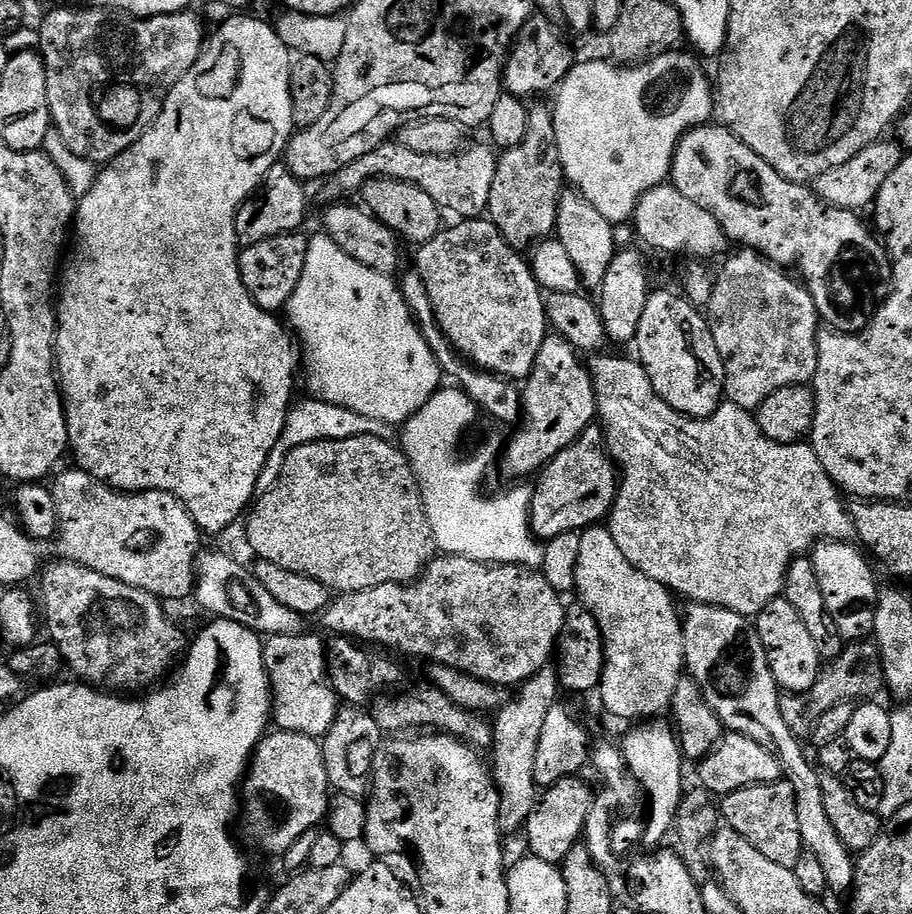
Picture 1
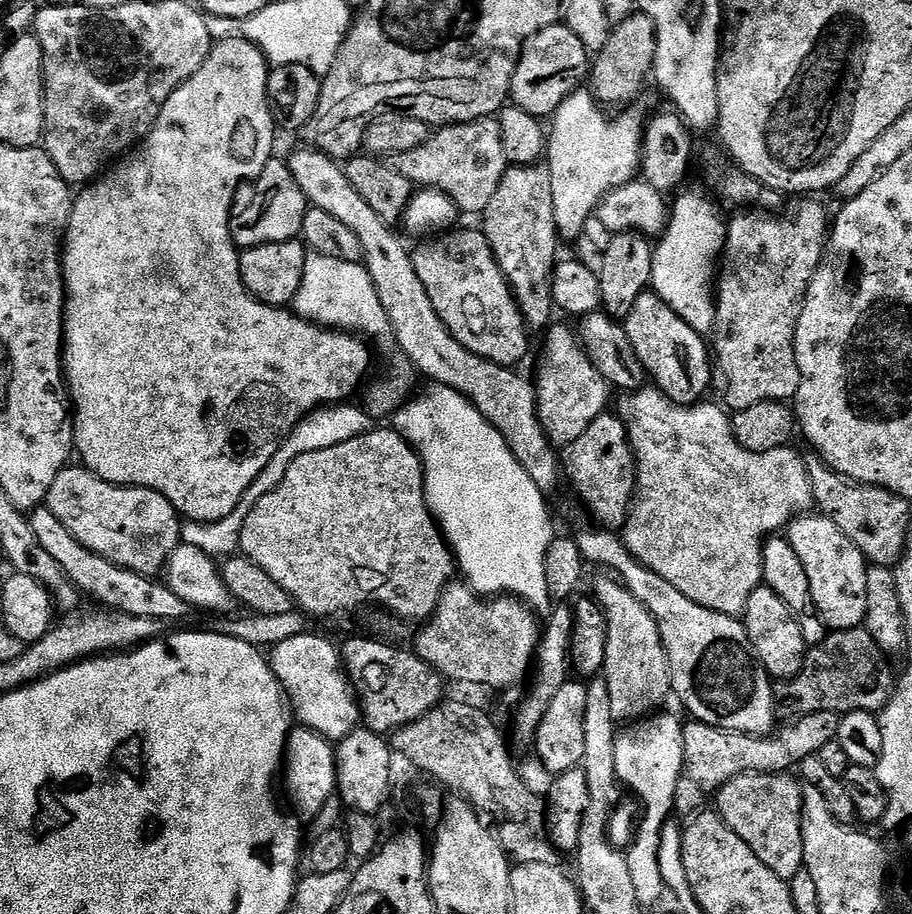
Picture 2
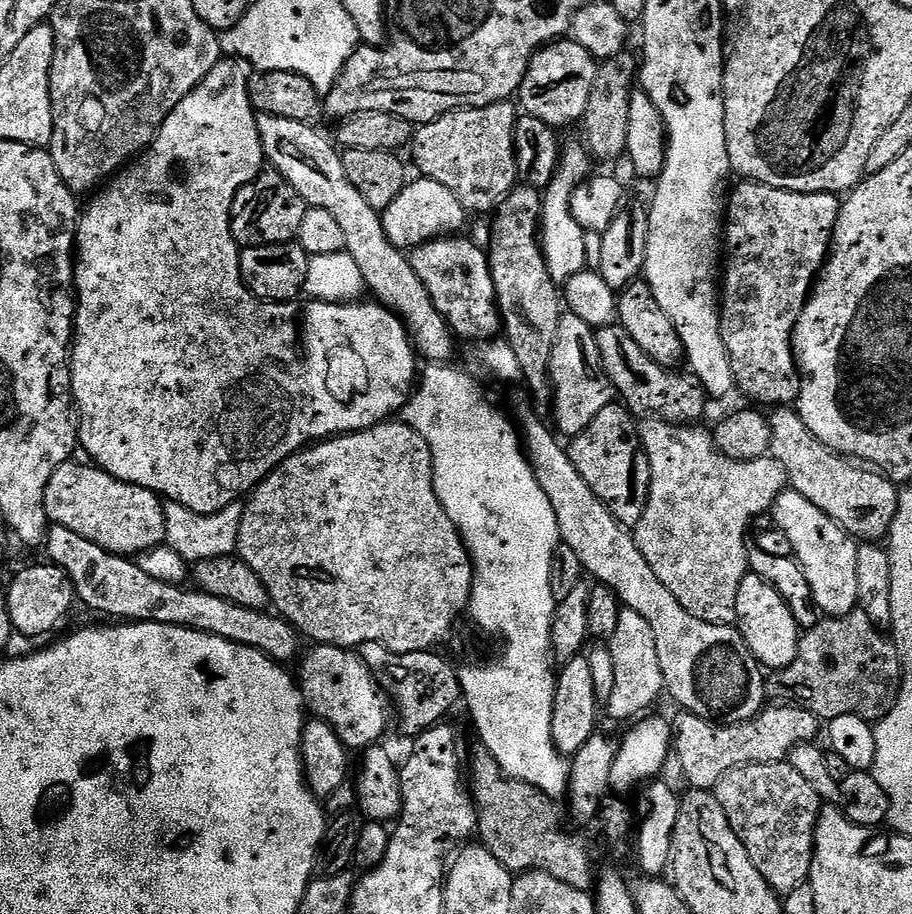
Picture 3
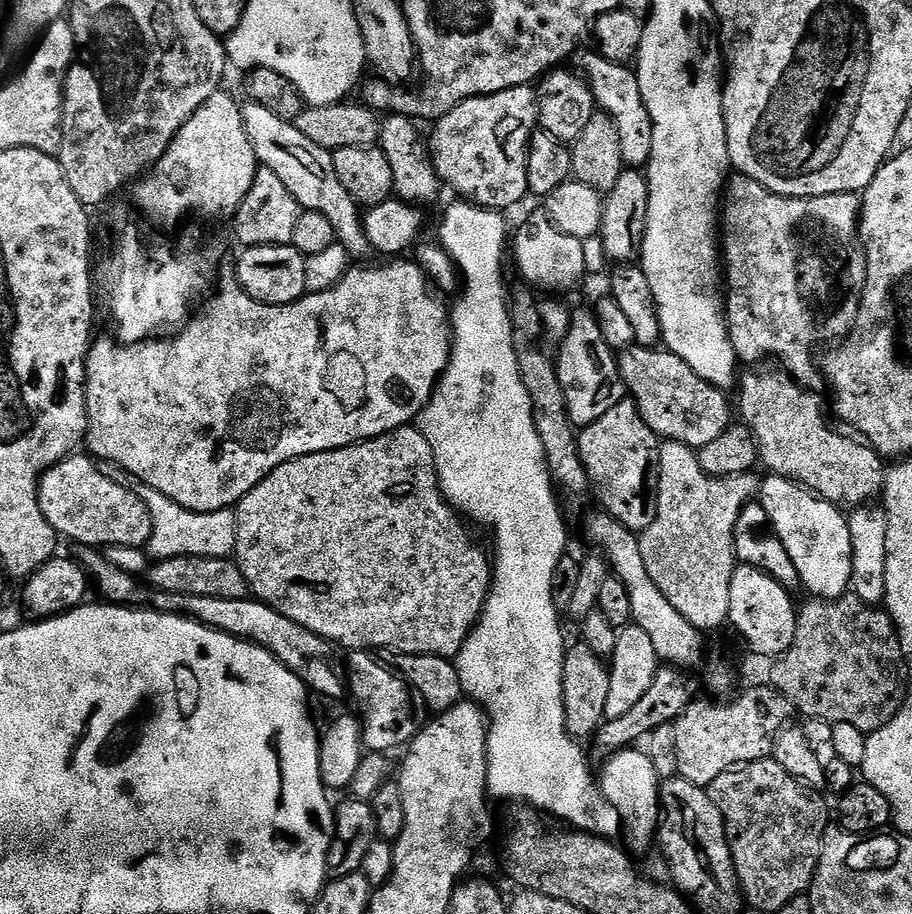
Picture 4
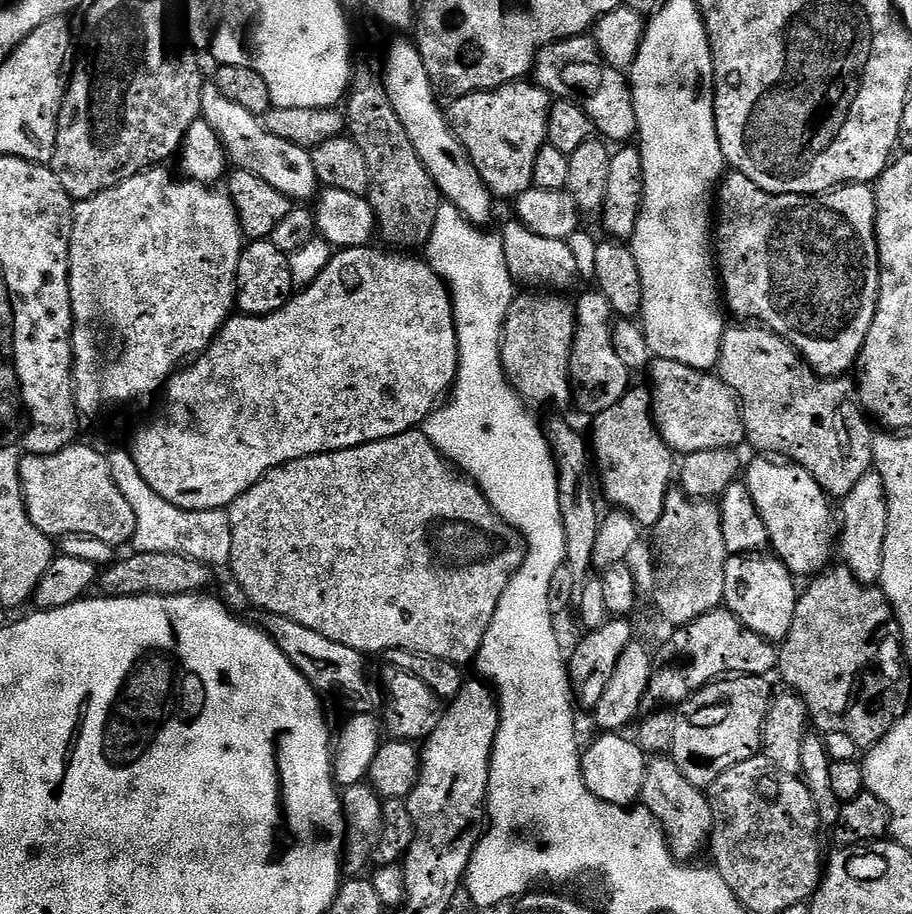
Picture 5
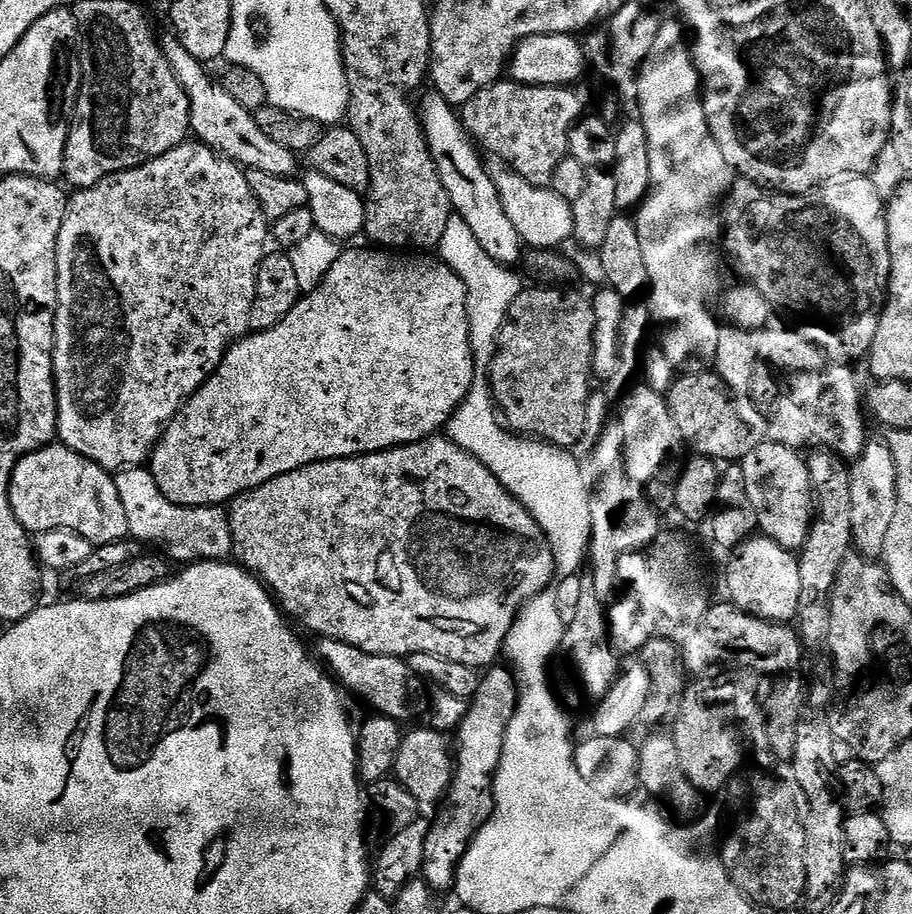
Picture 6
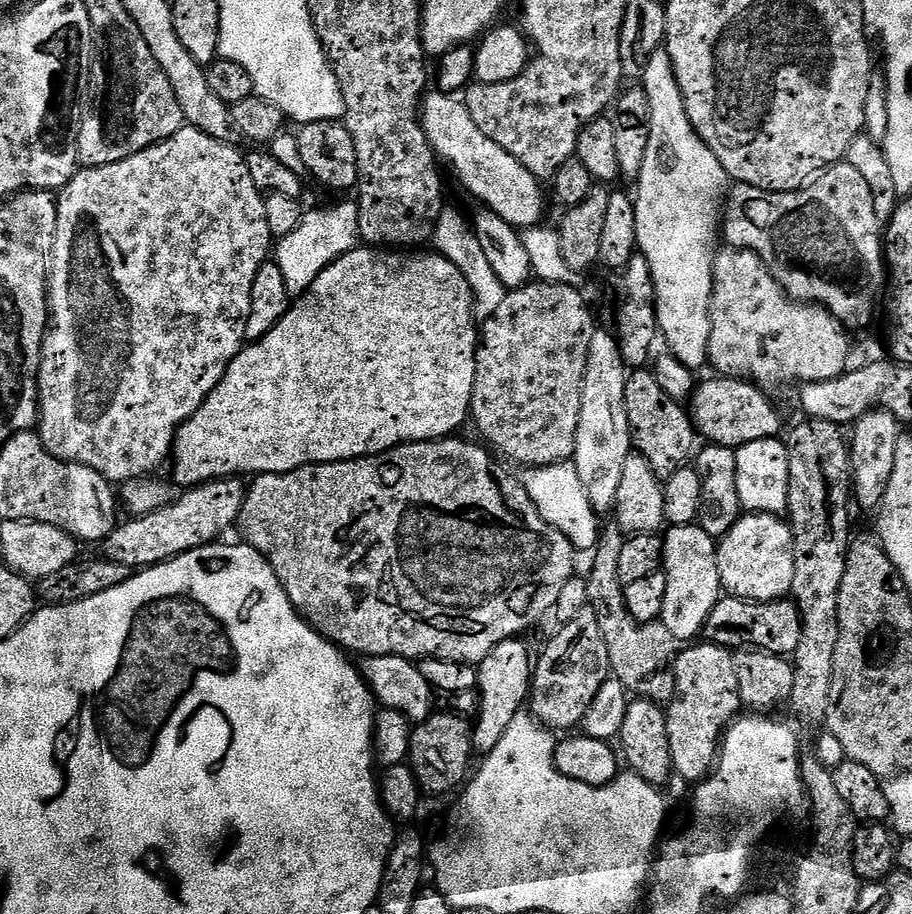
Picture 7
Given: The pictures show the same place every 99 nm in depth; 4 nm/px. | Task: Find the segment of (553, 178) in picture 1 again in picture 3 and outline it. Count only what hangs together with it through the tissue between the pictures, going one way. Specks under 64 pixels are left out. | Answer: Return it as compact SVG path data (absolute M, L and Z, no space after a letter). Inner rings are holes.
M517 186L509 192L490 220L486 245L488 269L494 282L505 341L518 360L520 376L532 392L537 411L551 407L550 356L561 315L562 292L550 278L540 243L542 196L537 189Z

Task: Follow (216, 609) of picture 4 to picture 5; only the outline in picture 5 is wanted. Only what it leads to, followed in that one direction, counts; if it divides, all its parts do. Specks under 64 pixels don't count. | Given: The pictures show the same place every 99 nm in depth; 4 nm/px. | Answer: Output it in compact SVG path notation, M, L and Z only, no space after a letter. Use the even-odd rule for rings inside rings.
M268 616L266 622L266 631L272 641L283 650L286 658L290 658L292 665L310 681L317 692L349 704L353 713L375 713L381 707L382 688L377 677L375 680L368 673L369 657L365 653L350 646L342 646L342 642L334 642L326 638L326 634L318 634L318 630L309 630L307 626L301 626L291 618Z

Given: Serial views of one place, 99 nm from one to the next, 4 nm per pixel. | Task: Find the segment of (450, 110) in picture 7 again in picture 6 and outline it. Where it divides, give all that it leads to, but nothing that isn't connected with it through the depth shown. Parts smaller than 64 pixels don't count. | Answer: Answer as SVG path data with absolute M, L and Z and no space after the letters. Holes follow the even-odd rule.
M491 157L486 167L498 189L505 213L509 215L510 222L518 230L521 241L527 247L555 249L573 237L573 210L569 201L549 187L530 186L524 178L496 157Z

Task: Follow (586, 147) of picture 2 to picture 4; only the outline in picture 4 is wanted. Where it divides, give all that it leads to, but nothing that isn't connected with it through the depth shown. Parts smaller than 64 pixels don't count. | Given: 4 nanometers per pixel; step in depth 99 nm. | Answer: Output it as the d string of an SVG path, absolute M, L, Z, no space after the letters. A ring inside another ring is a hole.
M544 214L530 217L528 224L522 225L517 232L515 229L514 243L510 252L511 255L512 252L516 255L516 268L520 271L521 278L525 280L523 283L541 288L544 294L568 292L583 276L586 276L586 258L582 240L560 232Z

